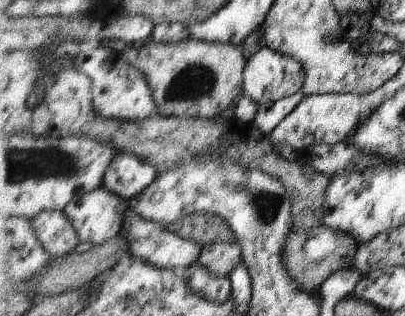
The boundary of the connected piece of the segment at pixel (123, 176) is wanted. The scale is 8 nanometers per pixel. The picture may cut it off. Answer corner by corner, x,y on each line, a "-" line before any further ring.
120,154
106,172
103,185
122,199
138,199
160,178
158,168
141,157

